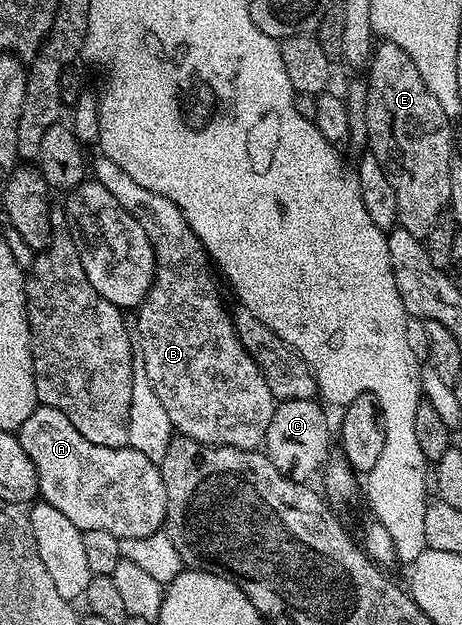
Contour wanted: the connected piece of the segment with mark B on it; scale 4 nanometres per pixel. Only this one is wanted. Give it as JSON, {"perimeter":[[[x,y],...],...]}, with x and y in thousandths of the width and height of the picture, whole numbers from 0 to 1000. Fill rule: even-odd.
{"perimeter":[[[210,250],[208,254],[201,251],[195,278],[212,294],[221,294],[221,301],[229,301],[229,307],[238,307],[238,314],[247,314],[247,320],[255,320],[255,326],[264,326],[264,333],[273,333],[273,339],[281,339],[281,346],[290,346],[290,352],[299,352],[299,358],[307,358],[307,371],[316,371],[333,397],[338,440],[318,474],[292,498],[290,528],[299,536],[301,571],[316,576],[312,594],[374,686],[392,699],[418,702],[444,714],[506,715],[509,720],[561,718],[571,709],[602,640],[578,619],[576,605],[550,582],[541,563],[532,563],[524,544],[515,544],[496,491],[485,491],[476,478],[476,464],[468,459],[470,440],[455,424],[448,400],[433,387],[433,376],[416,370],[385,326],[370,323],[357,310],[307,301],[307,294],[286,286],[281,275],[247,262],[247,256],[223,250]]]}

